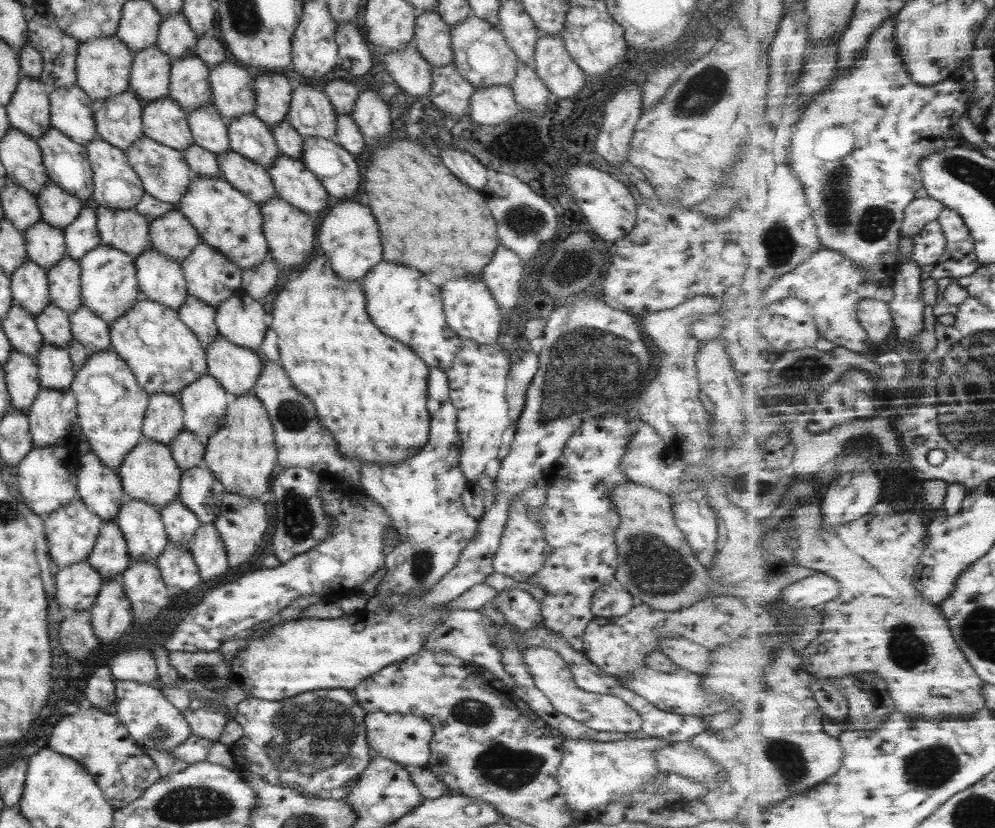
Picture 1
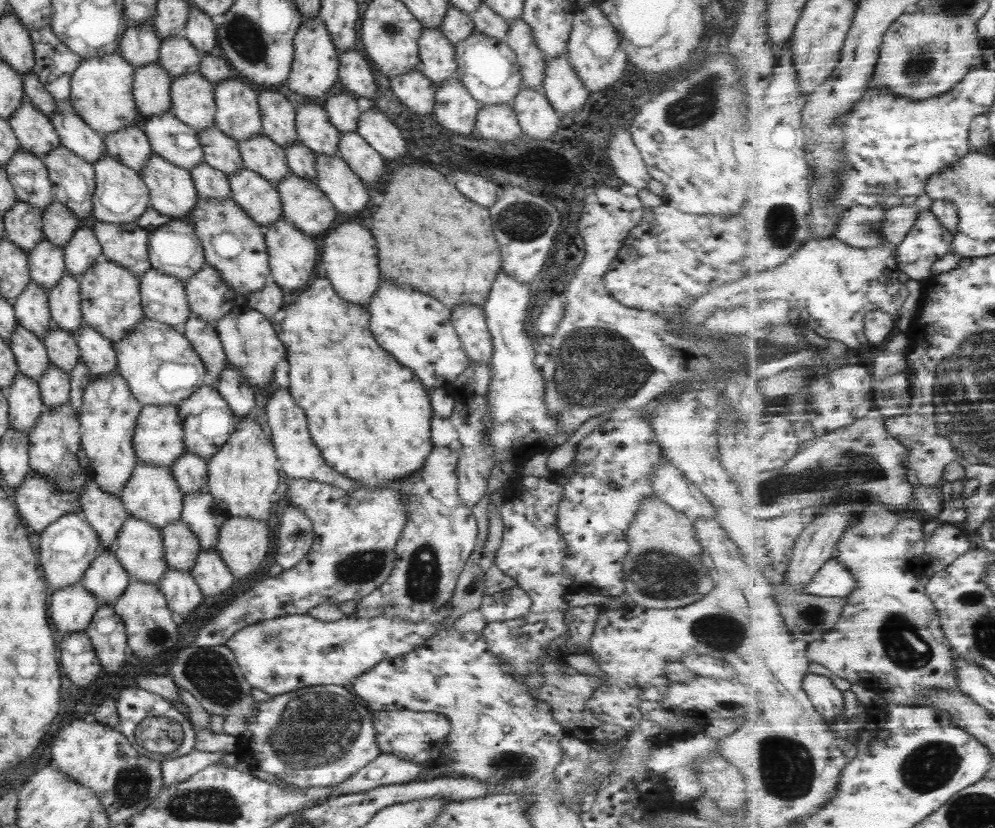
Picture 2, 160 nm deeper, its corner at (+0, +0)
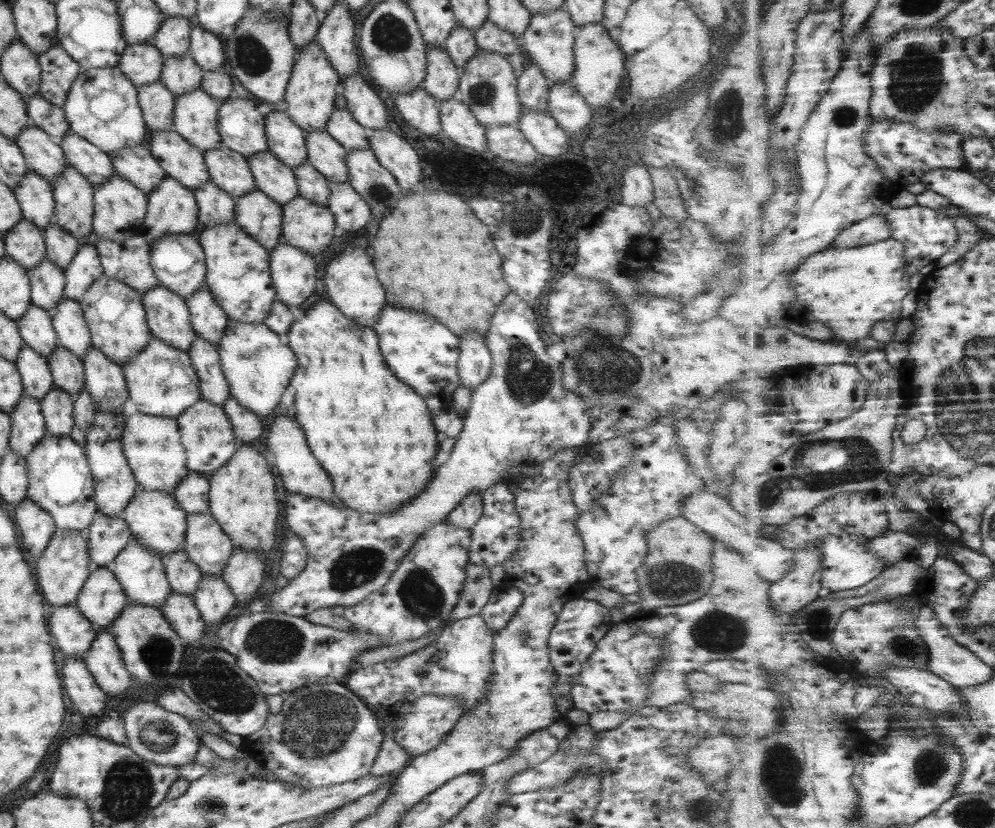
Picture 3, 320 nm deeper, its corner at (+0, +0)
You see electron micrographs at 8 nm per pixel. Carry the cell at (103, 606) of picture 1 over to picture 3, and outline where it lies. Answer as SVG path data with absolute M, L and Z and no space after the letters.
M97 629L95 638L82 658L89 675L106 695L119 696L131 685L129 672L121 661L121 650L108 629Z

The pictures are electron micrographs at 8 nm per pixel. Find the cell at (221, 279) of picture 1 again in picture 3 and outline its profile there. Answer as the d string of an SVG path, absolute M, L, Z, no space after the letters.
M202 286L192 295L184 299L189 312L189 324L199 338L213 345L218 343L227 324L227 316L217 306L209 289Z

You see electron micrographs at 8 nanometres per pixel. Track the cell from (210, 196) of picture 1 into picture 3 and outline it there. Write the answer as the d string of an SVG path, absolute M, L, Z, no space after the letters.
M235 220L227 224L205 226L197 243L204 254L204 286L209 289L210 295L227 319L249 325L263 323L263 319L269 315L271 303L276 300L268 269L267 250L245 234L235 224Z

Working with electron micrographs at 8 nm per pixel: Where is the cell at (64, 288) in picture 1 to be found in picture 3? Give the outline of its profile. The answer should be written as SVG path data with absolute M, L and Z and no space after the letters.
M62 296L50 318L56 334L56 346L66 348L79 359L85 356L90 347L90 334L77 299Z

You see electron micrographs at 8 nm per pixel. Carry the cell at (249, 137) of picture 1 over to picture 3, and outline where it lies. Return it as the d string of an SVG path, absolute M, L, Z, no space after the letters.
M268 149L248 156L246 161L256 189L265 193L279 207L297 197L293 171L279 162Z

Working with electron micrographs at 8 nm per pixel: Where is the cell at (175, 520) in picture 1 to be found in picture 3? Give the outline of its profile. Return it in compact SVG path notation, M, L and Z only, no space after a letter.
M180 548L161 559L169 588L177 594L192 596L202 577L199 569Z

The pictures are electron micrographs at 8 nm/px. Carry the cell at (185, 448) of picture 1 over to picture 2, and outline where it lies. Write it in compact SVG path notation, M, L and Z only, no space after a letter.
M184 450L169 469L182 494L208 492L205 459Z

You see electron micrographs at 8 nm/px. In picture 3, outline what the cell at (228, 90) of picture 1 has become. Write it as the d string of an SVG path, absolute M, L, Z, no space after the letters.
M233 94L221 101L217 114L216 129L222 145L246 159L267 149L264 115L250 99Z

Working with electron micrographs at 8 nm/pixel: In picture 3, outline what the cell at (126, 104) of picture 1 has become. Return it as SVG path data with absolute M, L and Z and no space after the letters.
M146 142L112 152L109 158L114 173L119 174L127 183L133 184L145 196L155 191L157 185L163 181L163 170L150 155Z

